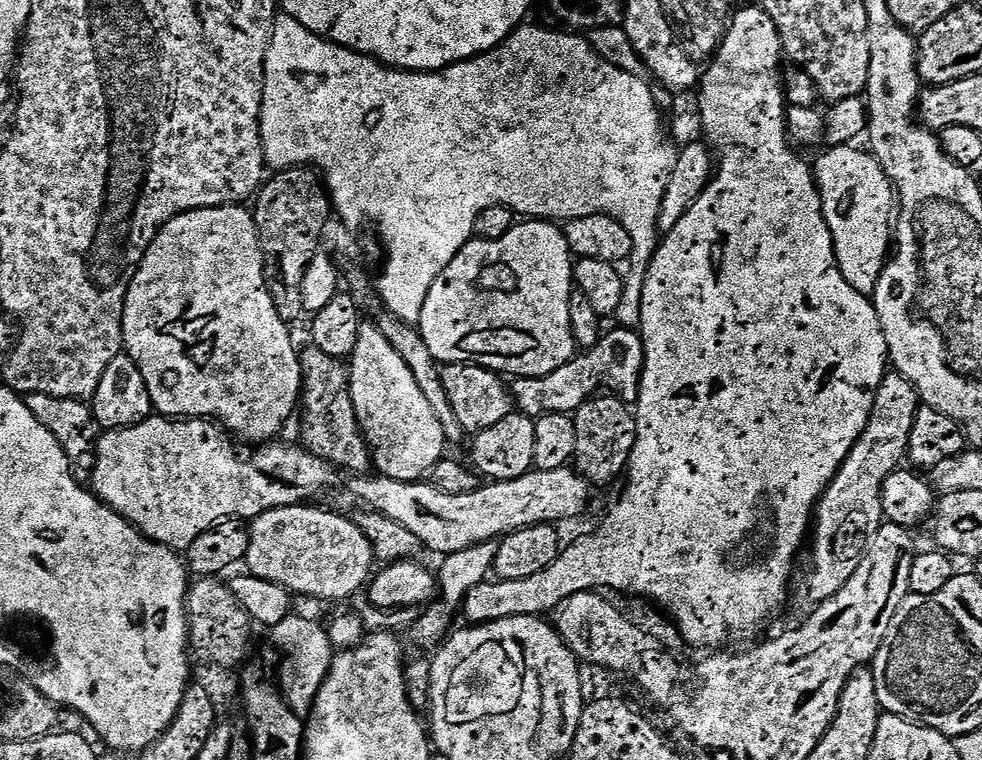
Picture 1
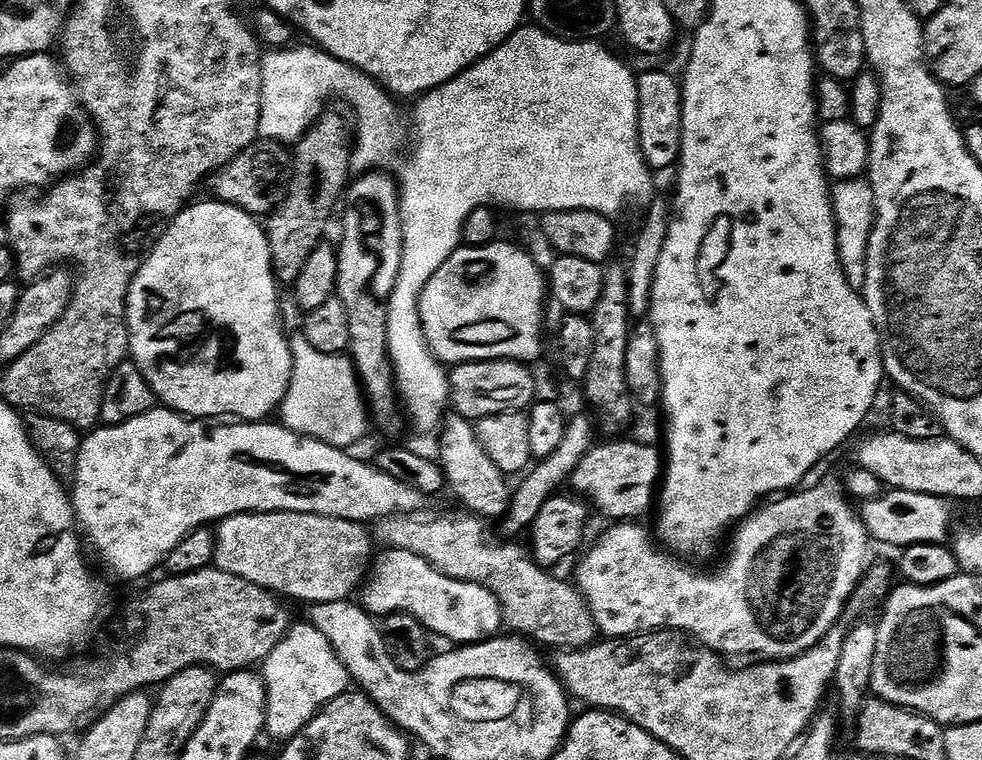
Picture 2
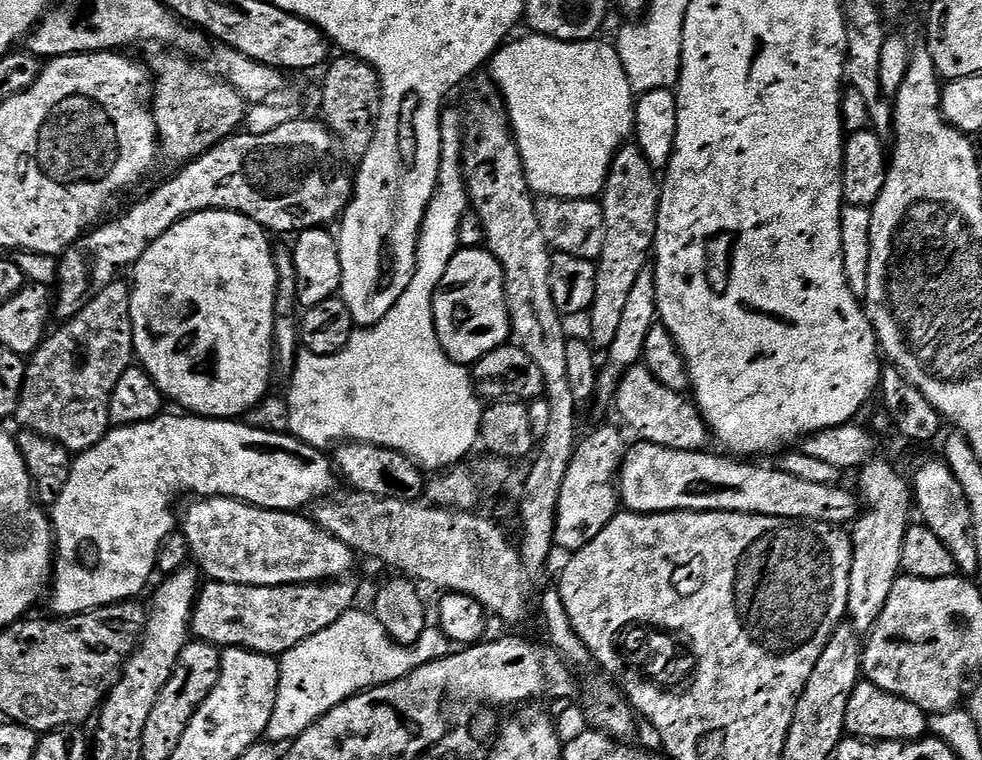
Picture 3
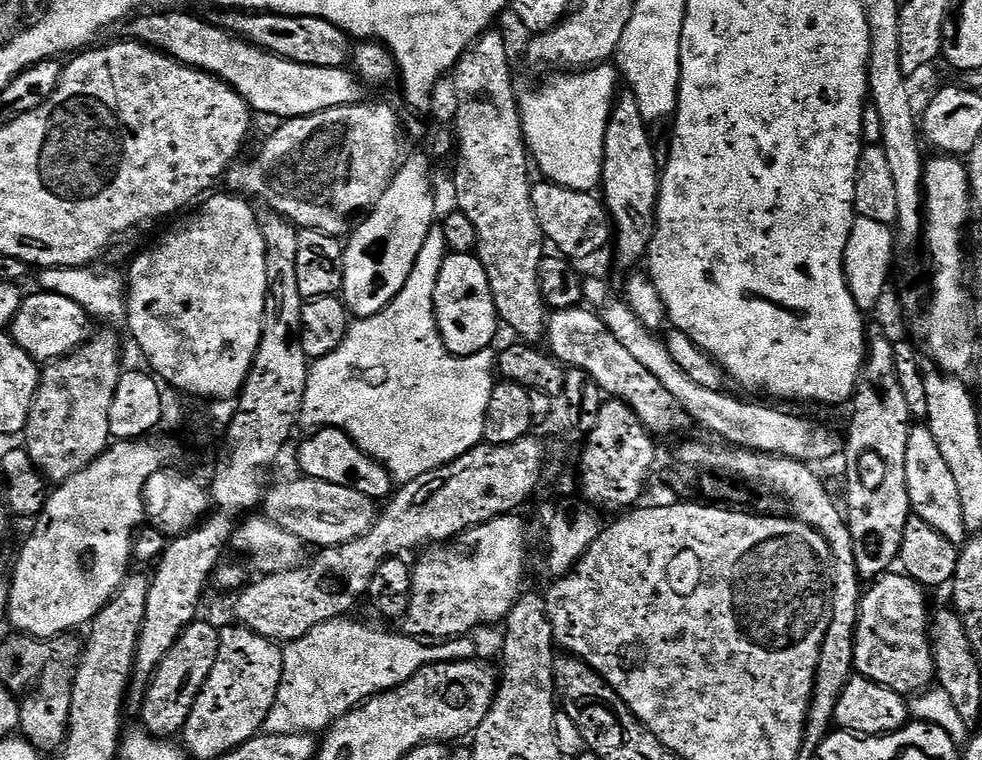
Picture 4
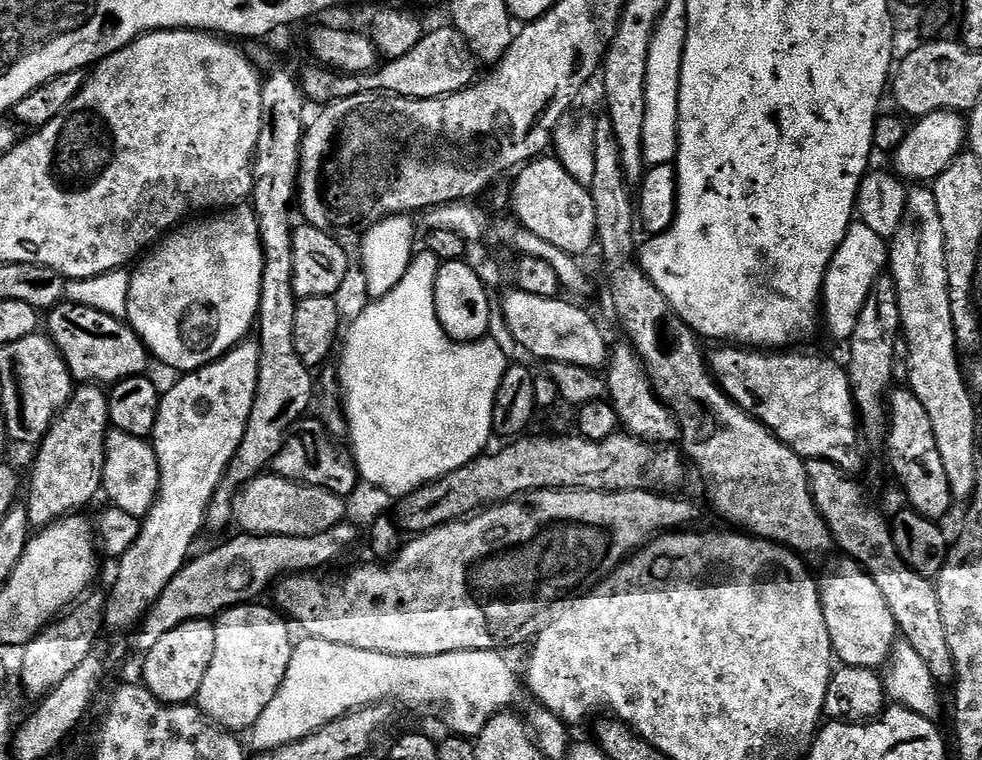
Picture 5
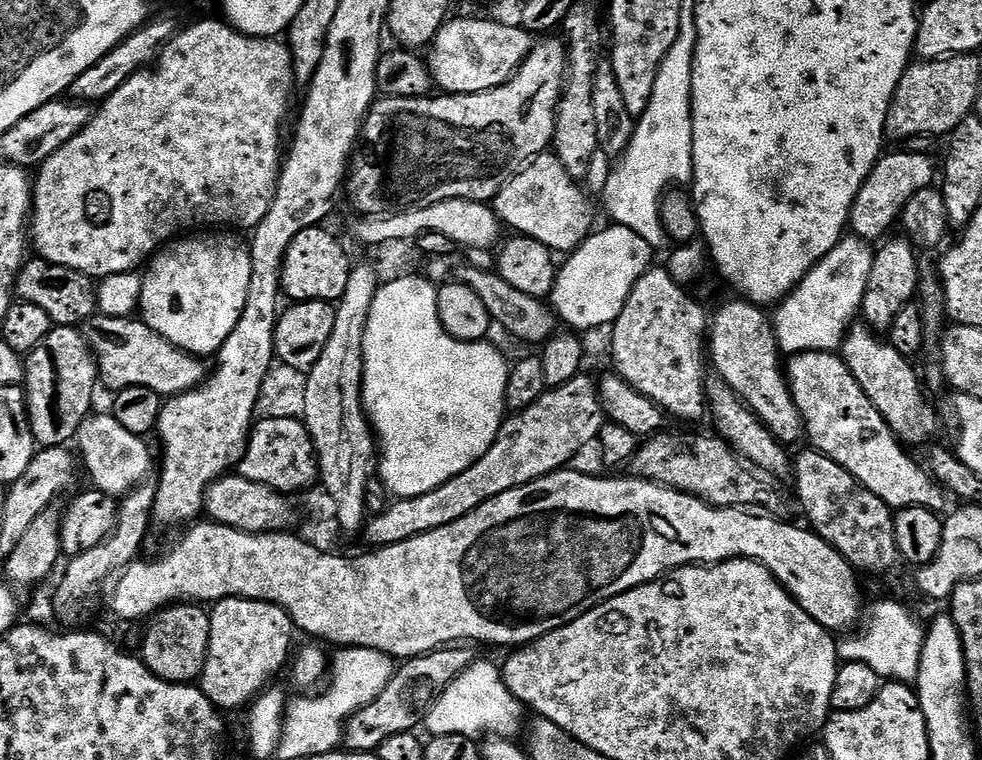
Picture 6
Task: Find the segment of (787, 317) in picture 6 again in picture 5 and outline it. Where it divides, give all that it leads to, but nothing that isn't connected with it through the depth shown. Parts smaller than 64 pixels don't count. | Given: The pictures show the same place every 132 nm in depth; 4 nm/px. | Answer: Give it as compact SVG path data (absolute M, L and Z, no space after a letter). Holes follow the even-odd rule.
M853 222L846 230L846 238L842 238L842 246L834 254L834 258L828 267L828 273L824 275L824 291L822 293L822 320L828 324L828 332L836 340L851 341L854 334L854 326L858 326L858 314L862 314L862 306L866 306L866 298L874 286L874 282L889 267L888 254L890 248L885 237L874 234L870 226Z

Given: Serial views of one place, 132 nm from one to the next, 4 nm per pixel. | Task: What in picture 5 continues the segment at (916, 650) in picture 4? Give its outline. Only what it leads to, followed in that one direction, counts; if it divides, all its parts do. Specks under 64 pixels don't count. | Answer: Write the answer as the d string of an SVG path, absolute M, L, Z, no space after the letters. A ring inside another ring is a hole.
M844 558L841 561L837 572L832 572L825 580L819 581L820 601L826 618L826 626L830 630L830 642L835 659L841 665L850 668L883 669L889 663L892 649L898 643L898 629L894 622L894 614L890 606L886 606L886 598L882 598L882 590L874 586L874 578L870 578L868 573L852 560Z

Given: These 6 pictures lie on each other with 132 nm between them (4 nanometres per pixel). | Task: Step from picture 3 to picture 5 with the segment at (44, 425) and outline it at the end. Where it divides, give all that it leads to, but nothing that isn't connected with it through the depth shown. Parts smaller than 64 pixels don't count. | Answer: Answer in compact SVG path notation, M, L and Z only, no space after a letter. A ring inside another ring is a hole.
M80 384L35 449L37 452L36 461L32 464L32 490L26 494L28 522L33 529L49 528L56 520L79 513L96 495L101 495L104 487L106 438L109 431L108 392L94 384Z

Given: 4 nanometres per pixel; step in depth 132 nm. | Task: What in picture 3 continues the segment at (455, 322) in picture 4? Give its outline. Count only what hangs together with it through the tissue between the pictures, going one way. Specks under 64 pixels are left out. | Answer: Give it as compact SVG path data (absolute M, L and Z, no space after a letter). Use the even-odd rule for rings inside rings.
M460 248L432 299L432 317L440 345L458 364L471 366L490 350L509 343L512 335L504 297L504 271L484 248Z

